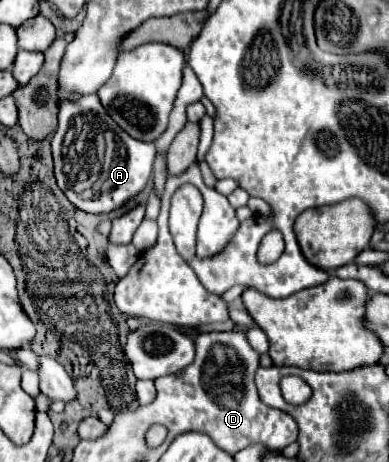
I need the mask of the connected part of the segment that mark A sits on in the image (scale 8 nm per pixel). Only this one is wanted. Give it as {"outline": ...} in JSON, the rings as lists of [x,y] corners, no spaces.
{"outline":[[[96,93],[64,99],[58,113],[58,129],[52,135],[54,173],[64,195],[86,213],[108,213],[136,197],[152,175],[154,143],[132,139],[106,113]]]}

